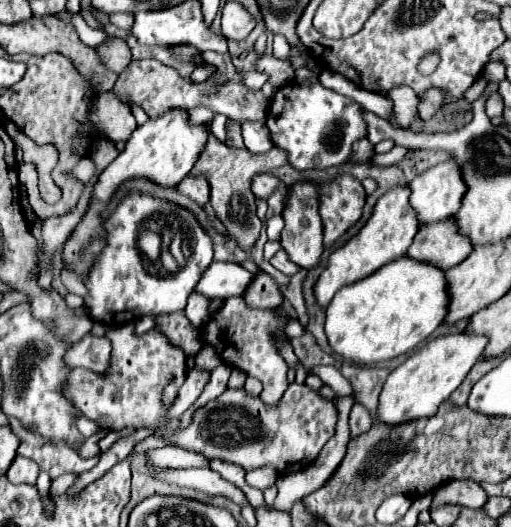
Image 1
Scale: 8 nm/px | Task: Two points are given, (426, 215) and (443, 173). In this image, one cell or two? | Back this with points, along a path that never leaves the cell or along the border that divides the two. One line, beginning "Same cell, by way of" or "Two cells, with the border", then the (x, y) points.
Same cell, by way of (433, 199)

